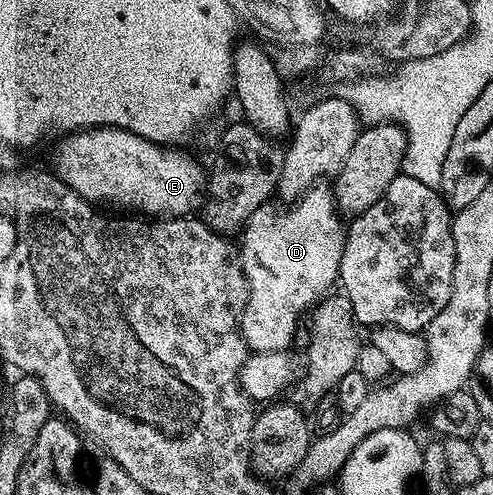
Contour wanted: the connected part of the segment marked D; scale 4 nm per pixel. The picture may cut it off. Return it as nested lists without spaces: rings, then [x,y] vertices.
[[[316,184],[300,194],[303,195],[292,206],[268,204],[257,208],[257,212],[249,216],[241,231],[241,261],[249,284],[249,300],[239,318],[239,330],[247,342],[248,351],[251,352],[291,350],[291,341],[294,340],[295,329],[299,326],[299,314],[306,315],[336,285],[339,277],[345,222],[335,204],[332,187]]]

